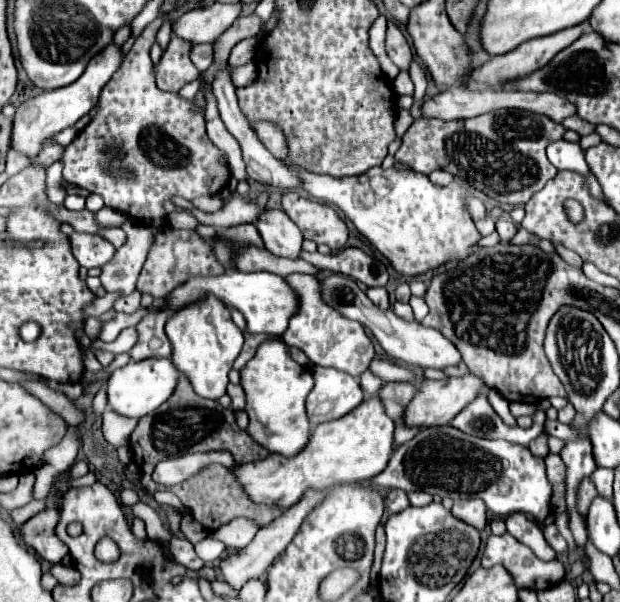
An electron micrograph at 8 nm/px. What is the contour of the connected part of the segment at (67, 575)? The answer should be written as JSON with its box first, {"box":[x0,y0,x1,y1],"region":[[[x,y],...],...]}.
{"box":[50,564,80,584],"region":[[[56,564],[56,566],[52,566],[50,568],[50,574],[60,582],[60,584],[74,584],[74,582],[78,582],[78,578],[80,578],[80,574],[78,574],[78,570],[74,568],[74,566],[68,566],[68,564]]]}

